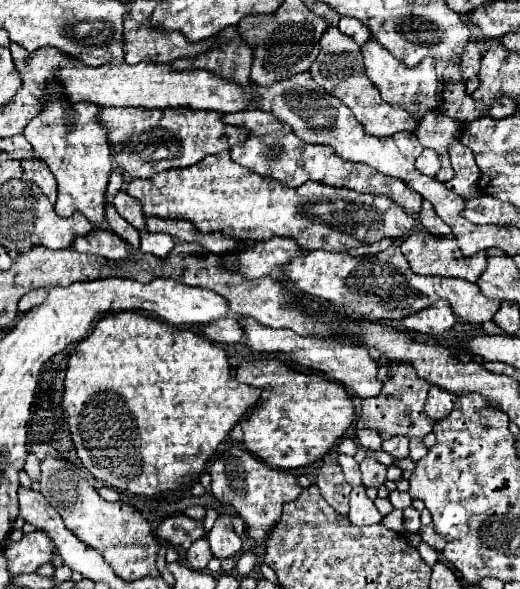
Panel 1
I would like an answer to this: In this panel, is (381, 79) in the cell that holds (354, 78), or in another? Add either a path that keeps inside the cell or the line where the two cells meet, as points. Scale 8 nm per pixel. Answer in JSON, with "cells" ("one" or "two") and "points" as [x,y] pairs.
{"cells":"two","points":[[361,46],[365,74],[368,76],[370,83],[390,105],[405,107],[419,118]]}

